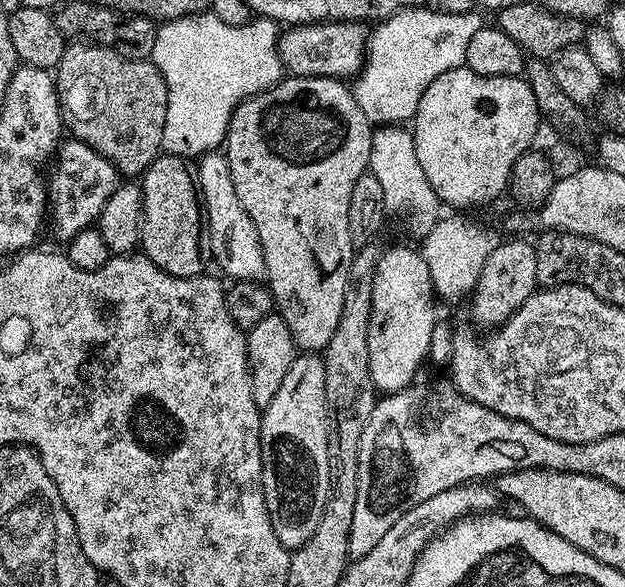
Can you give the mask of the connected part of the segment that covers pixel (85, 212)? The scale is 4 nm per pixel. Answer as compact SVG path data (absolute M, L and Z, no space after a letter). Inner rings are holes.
M65 140L58 145L51 162L52 170L53 175L47 178L47 222L53 225L55 237L68 240L75 232L83 232L83 228L96 223L103 212L103 204L107 204L111 192L117 190L119 175L95 148L76 140Z

